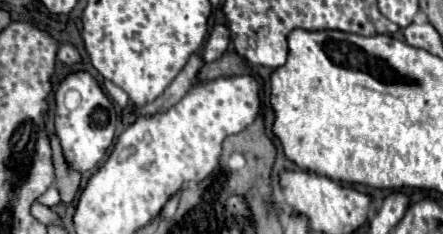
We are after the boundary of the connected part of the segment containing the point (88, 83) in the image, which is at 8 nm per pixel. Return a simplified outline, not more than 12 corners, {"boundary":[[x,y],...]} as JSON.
{"boundary":[[90,72],[54,92],[54,128],[66,164],[96,168],[118,116]]}

